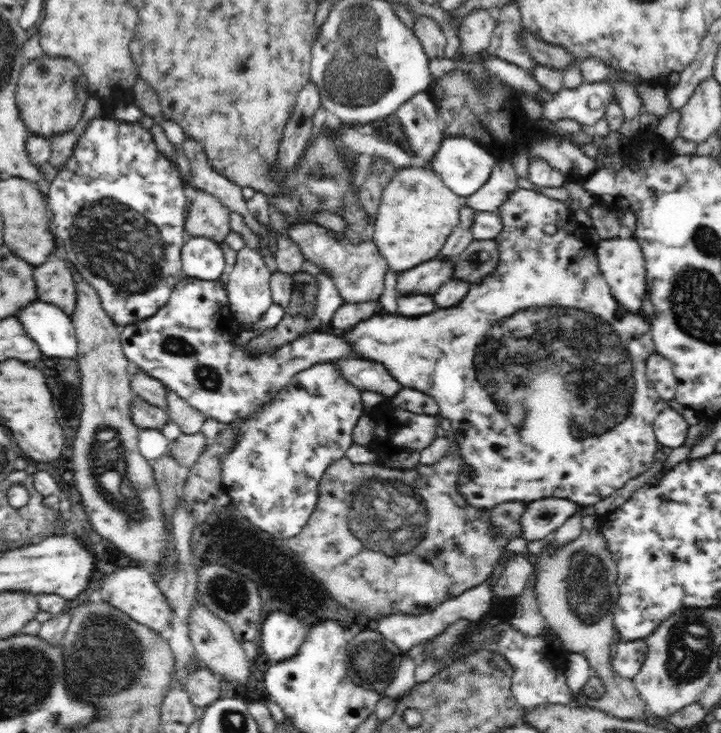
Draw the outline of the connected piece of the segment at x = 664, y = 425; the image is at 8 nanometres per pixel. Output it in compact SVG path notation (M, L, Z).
M667 403L666 408L660 410L653 422L653 429L658 443L672 449L686 444L689 426L689 422L682 414Z

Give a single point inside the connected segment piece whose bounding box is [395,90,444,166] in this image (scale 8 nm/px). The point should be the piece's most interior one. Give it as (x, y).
(419, 117)

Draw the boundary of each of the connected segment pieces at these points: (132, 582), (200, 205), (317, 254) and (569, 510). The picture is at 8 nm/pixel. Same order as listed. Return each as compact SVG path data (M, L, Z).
M144 566L113 568L113 571L104 577L100 592L104 601L113 608L120 609L133 621L156 630L158 633L171 629L173 608L148 568Z
M200 191L193 194L189 212L185 220L185 232L188 237L204 237L218 244L225 242L230 234L231 210L213 194Z
M300 222L285 233L298 244L306 260L314 262L326 273L332 272L331 278L346 303L378 302L383 290L384 274L389 268L374 243L347 244L338 233L317 223Z
M555 496L526 503L519 518L519 530L522 530L519 536L526 540L526 544L542 540L581 510L578 504Z

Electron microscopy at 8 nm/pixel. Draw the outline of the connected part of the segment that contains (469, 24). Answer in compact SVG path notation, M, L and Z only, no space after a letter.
M477 9L462 18L460 24L460 45L464 54L480 54L487 50L497 26L495 13Z

